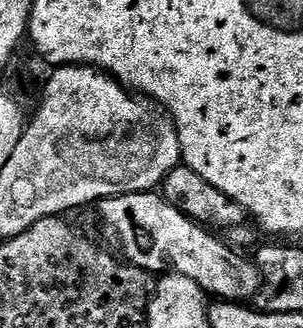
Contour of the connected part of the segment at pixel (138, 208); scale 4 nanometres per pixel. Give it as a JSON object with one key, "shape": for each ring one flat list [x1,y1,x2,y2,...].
{"shape":[[151,191,148,193,125,193,119,197,104,197,97,202,96,210,102,216,102,221,122,240,122,249,125,260,135,269,145,271,147,274,165,275,167,273,179,273,192,283,201,287,203,293,213,295,215,298,241,302,242,297,253,298,256,293,256,269,241,257,241,252,235,251,225,240,220,241,205,225,186,217,172,203,168,203,161,192]]}

